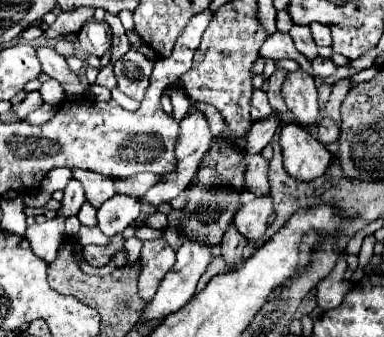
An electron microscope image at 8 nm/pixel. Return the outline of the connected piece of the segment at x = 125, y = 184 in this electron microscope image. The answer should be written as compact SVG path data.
M139 173L133 175L129 179L117 179L117 191L125 193L129 197L137 197L141 199L145 195L145 191L153 185L157 185L161 181L161 175L153 175L153 173Z

